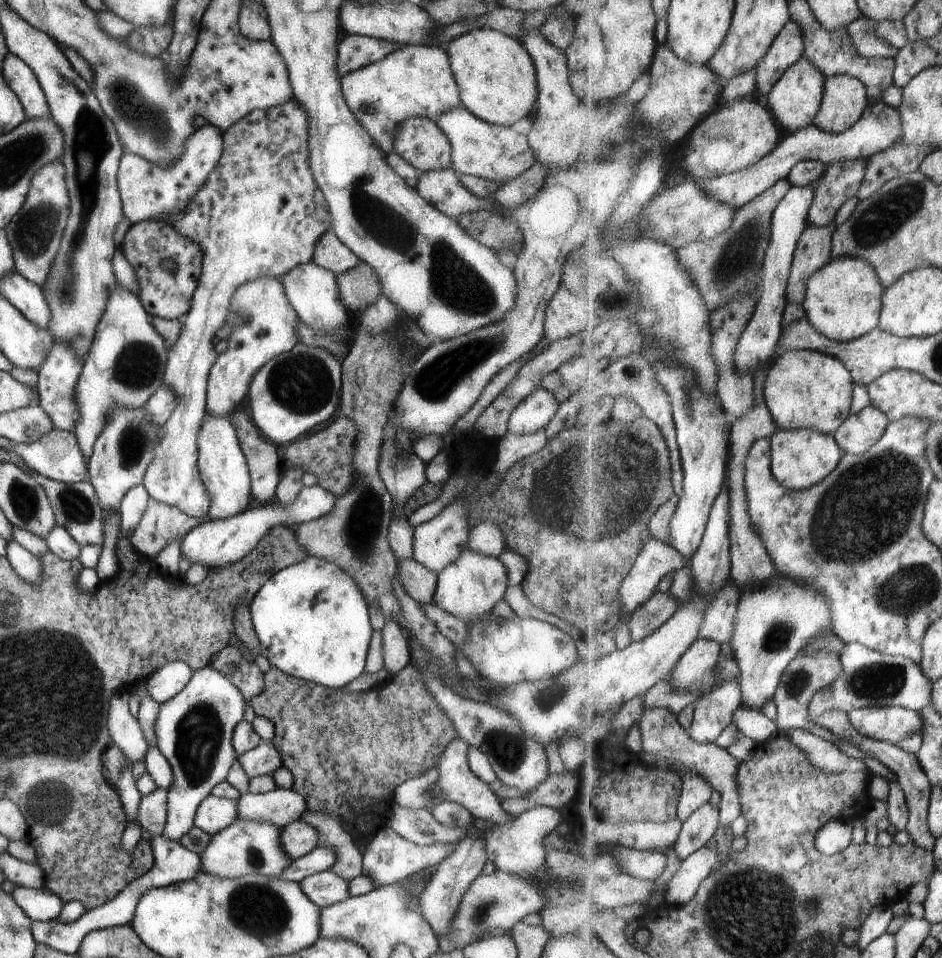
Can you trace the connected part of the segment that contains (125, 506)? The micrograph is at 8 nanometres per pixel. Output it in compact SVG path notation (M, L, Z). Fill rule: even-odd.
M143 485L132 486L123 495L118 508L120 516L118 538L130 538L145 510L148 498L149 496Z

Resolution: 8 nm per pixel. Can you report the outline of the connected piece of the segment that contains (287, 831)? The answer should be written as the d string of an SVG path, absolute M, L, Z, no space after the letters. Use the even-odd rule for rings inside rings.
M297 819L280 828L280 848L290 859L296 859L315 848L318 834L314 827Z

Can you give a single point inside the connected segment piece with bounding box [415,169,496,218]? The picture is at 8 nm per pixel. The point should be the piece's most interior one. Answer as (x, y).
(441, 189)

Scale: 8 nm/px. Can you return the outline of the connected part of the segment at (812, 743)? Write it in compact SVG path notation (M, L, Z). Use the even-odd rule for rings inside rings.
M807 729L779 730L779 736L787 736L799 747L817 770L825 774L856 773L865 771L870 774L863 760L850 758L843 754L837 746Z

